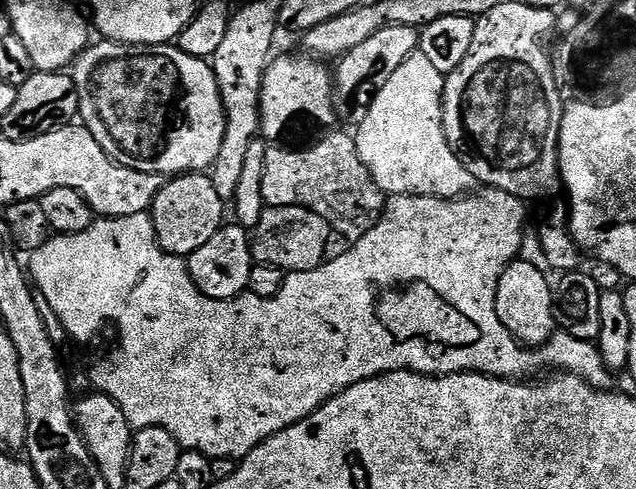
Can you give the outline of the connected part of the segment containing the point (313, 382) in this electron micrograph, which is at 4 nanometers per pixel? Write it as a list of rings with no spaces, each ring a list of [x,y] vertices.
[[[484,188],[474,195],[464,195],[456,200],[392,196],[386,202],[383,215],[377,224],[362,239],[354,242],[348,248],[351,249],[348,253],[343,253],[340,257],[332,256],[313,271],[286,274],[281,291],[273,299],[261,299],[252,293],[234,297],[232,301],[214,301],[206,297],[193,283],[186,260],[160,249],[158,241],[155,240],[155,224],[150,212],[114,219],[95,219],[90,227],[80,233],[48,236],[44,244],[30,254],[29,277],[34,288],[43,293],[45,299],[57,303],[60,321],[72,342],[87,341],[94,333],[101,332],[106,325],[115,324],[119,328],[119,346],[95,370],[90,370],[89,376],[98,392],[104,393],[117,403],[117,407],[121,407],[121,412],[124,413],[125,419],[129,419],[132,430],[157,427],[169,431],[169,435],[173,435],[173,439],[177,439],[177,443],[184,450],[196,449],[212,459],[242,459],[250,455],[261,442],[268,441],[273,435],[285,431],[290,425],[296,425],[301,419],[317,411],[330,397],[336,397],[341,391],[365,379],[379,377],[383,373],[406,371],[421,373],[425,377],[448,377],[450,373],[483,373],[486,377],[521,381],[534,378],[539,375],[534,373],[539,373],[542,369],[551,369],[547,371],[572,373],[574,377],[588,381],[596,389],[610,390],[613,373],[601,359],[595,341],[578,341],[566,335],[556,335],[546,345],[534,349],[519,344],[501,323],[501,319],[497,319],[497,287],[503,270],[520,256],[519,248],[523,245],[523,224],[527,221],[527,209],[528,206],[520,197],[514,197],[500,189]]]

